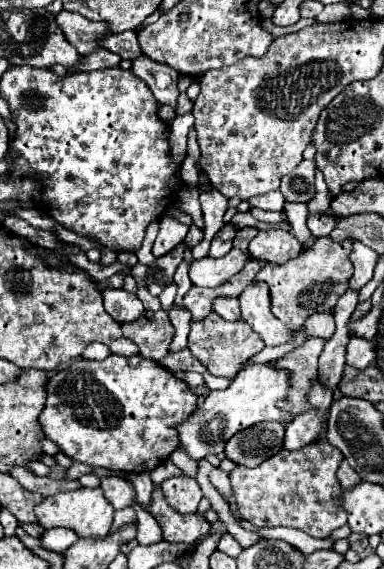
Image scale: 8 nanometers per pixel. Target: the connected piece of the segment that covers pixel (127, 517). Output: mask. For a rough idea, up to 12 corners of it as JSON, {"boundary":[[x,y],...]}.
{"boundary":[[115,511],[110,533],[137,521],[134,511]]}

